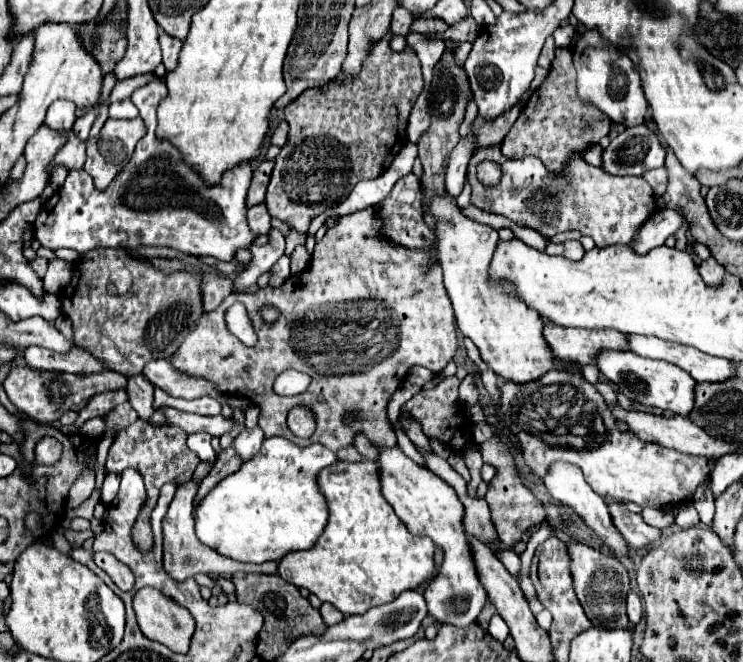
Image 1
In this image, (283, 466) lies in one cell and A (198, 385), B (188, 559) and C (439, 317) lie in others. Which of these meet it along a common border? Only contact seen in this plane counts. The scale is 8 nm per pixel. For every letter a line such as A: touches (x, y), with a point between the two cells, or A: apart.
A: apart
B: touches (203, 542)
C: touches (282, 437)

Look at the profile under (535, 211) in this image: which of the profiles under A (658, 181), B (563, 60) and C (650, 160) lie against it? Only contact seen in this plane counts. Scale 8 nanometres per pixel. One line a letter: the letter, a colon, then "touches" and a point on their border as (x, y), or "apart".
A: touches (649, 185)
B: touches (538, 159)
C: touches (619, 175)

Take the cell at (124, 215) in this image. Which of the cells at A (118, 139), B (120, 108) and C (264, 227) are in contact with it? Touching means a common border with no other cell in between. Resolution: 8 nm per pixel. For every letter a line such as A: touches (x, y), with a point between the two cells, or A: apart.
A: touches (135, 144)
B: touches (135, 106)
C: touches (248, 225)

